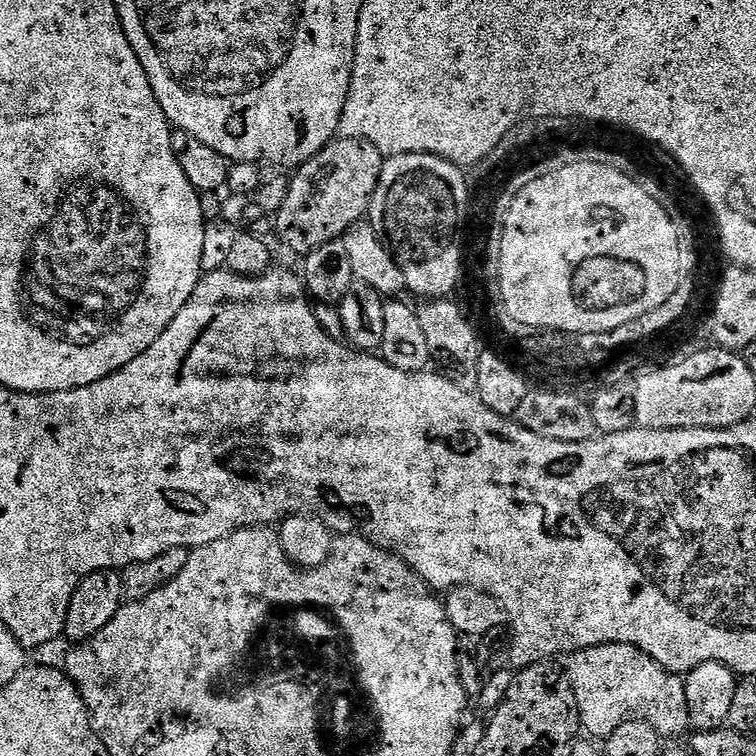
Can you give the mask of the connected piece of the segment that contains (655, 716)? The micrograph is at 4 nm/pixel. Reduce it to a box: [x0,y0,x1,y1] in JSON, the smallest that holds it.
[570,644,690,738]

